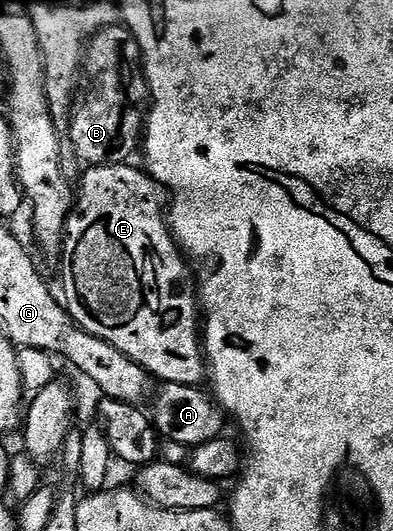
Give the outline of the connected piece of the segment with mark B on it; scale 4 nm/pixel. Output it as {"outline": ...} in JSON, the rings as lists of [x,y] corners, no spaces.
{"outline":[[[127,28],[102,29],[86,47],[86,77],[92,80],[92,90],[84,97],[84,102],[75,106],[66,130],[66,137],[72,140],[72,149],[85,166],[94,165],[122,165],[137,156],[142,145],[142,138],[146,132],[146,114],[150,104],[148,96],[148,80],[144,78],[144,67],[138,43],[132,38]]]}

